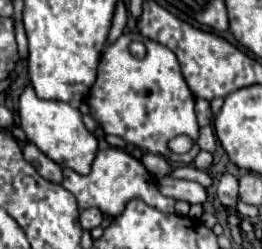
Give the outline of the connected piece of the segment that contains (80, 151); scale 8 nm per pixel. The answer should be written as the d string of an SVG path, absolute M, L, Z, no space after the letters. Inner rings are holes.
M26 85L26 89L20 95L18 101L18 115L20 115L20 127L28 135L28 139L44 151L54 163L60 163L60 167L70 167L80 175L86 175L90 171L92 159L98 151L98 139L84 127L82 113L74 109L68 103L62 101L44 101L38 99L32 85Z

